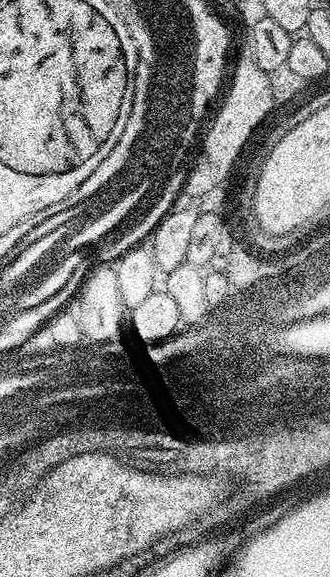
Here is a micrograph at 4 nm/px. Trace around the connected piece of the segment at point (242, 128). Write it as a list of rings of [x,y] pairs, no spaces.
[[[249,51],[242,52],[235,68],[233,65],[230,76],[232,80],[230,82],[229,79],[225,94],[219,103],[221,106],[212,124],[208,124],[203,133],[200,142],[202,151],[195,153],[192,165],[187,171],[184,189],[175,201],[177,211],[188,209],[194,202],[201,203],[209,191],[223,187],[229,176],[231,179],[248,138],[271,115],[275,107],[269,73],[260,70]]]

